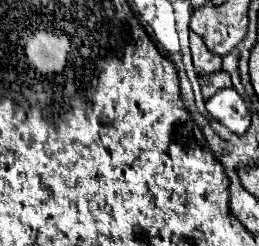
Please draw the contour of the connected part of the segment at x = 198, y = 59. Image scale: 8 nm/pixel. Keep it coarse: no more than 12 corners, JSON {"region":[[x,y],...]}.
{"region":[[190,34],[192,62],[206,76],[222,68],[222,58],[212,56],[200,36]]}

